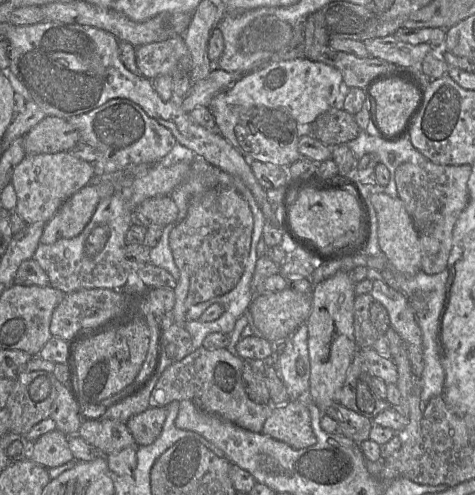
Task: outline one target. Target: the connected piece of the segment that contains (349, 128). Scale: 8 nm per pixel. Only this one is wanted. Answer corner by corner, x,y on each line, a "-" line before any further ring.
333,108
316,120
310,135
329,146
337,146
357,138
360,131
354,115
343,108

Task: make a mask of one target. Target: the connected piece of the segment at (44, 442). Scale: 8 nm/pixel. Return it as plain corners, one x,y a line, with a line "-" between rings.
56,429
42,435
31,445
30,460
46,469
61,466
73,459
69,437

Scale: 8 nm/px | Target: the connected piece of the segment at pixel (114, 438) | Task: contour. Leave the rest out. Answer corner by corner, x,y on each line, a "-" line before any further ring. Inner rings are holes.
84,419
77,435
98,448
105,457
128,447
138,447
125,423
116,420

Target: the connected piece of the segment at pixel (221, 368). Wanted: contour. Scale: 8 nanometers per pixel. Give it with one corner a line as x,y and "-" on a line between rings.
201,346
161,373
150,394
149,405
154,408
167,407
172,402
191,400
205,412
218,415
249,431
262,433
272,404
257,404
249,398
242,382
242,360
229,349
209,350

